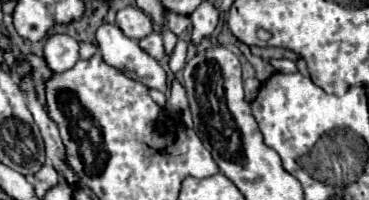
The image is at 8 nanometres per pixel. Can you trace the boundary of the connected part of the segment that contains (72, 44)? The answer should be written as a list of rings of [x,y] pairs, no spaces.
[[[54,34],[44,44],[44,58],[52,72],[68,70],[78,60],[78,42],[68,34]]]

